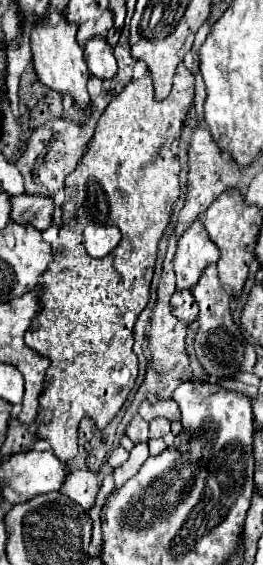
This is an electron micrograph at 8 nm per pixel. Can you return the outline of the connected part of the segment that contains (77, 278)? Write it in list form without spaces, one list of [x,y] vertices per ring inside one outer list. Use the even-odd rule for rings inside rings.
[[[180,63],[174,79],[174,87],[164,101],[154,99],[152,77],[146,73],[140,79],[132,79],[104,109],[102,117],[98,119],[94,137],[88,145],[88,151],[78,161],[76,169],[66,177],[66,199],[62,205],[64,211],[64,227],[60,229],[60,237],[54,245],[52,261],[42,275],[42,295],[40,305],[42,313],[32,321],[24,335],[24,343],[34,349],[36,353],[46,355],[52,363],[46,371],[44,393],[40,397],[40,415],[36,423],[36,431],[42,439],[46,439],[54,455],[60,461],[70,461],[78,451],[78,427],[82,417],[96,421],[102,429],[110,423],[110,419],[118,413],[124,405],[130,389],[134,387],[138,375],[138,357],[132,351],[134,337],[132,329],[142,313],[142,309],[150,301],[150,281],[154,275],[154,265],[158,257],[158,241],[162,239],[172,207],[180,197],[180,163],[178,163],[178,141],[180,133],[186,125],[190,107],[194,105],[194,73]],[[90,201],[104,201],[104,213],[112,219],[112,223],[120,229],[122,241],[118,247],[102,257],[92,259],[82,247],[82,225],[74,221],[74,215],[82,215],[88,211]]]

